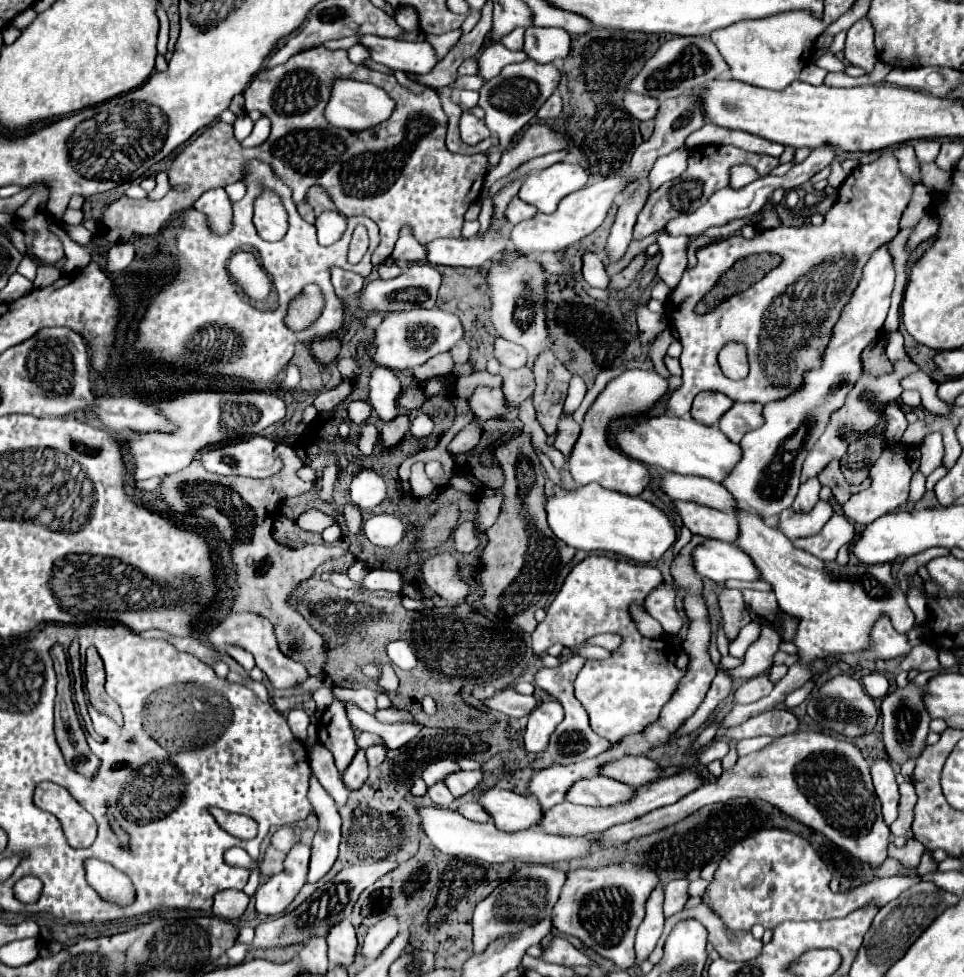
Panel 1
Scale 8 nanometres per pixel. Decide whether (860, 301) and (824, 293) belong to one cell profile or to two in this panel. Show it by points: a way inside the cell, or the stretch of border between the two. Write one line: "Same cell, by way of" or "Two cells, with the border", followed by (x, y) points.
Two cells, with the border (825, 349), (833, 332), (833, 327), (839, 320), (841, 311), (861, 280), (864, 266), (869, 262), (871, 255), (877, 250)

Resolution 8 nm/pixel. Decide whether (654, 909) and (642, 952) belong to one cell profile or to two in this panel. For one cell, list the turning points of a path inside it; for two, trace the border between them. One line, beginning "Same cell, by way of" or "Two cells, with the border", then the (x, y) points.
Same cell, by way of (643, 931)

